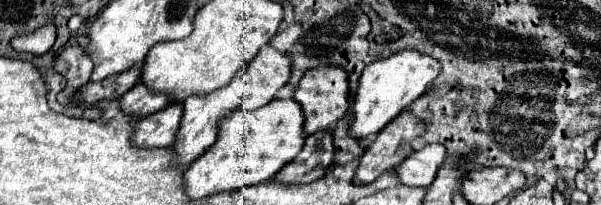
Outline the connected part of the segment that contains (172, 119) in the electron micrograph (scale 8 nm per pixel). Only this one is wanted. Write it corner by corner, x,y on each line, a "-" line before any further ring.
172,102
152,116
140,118
132,134
132,144
140,148
168,148
172,146
182,120
182,104

